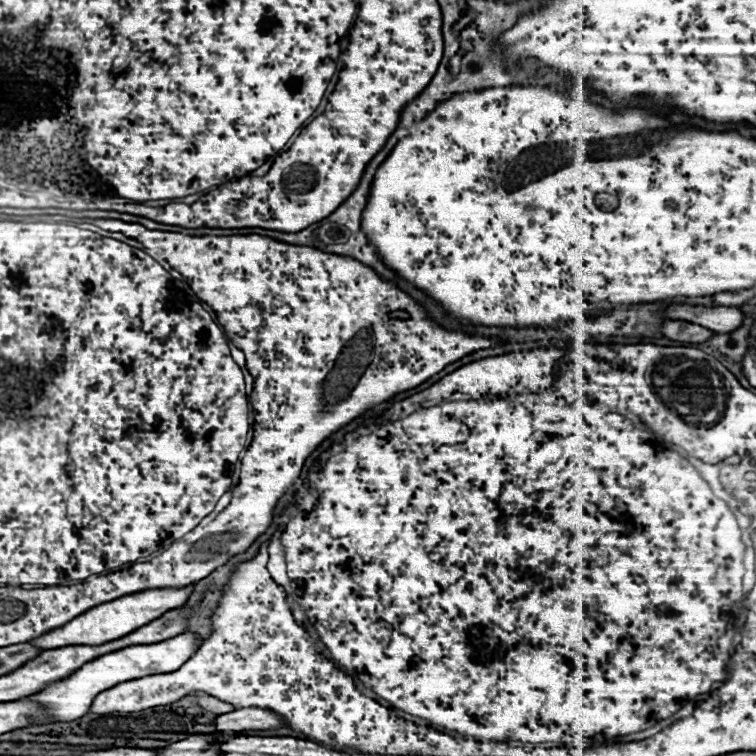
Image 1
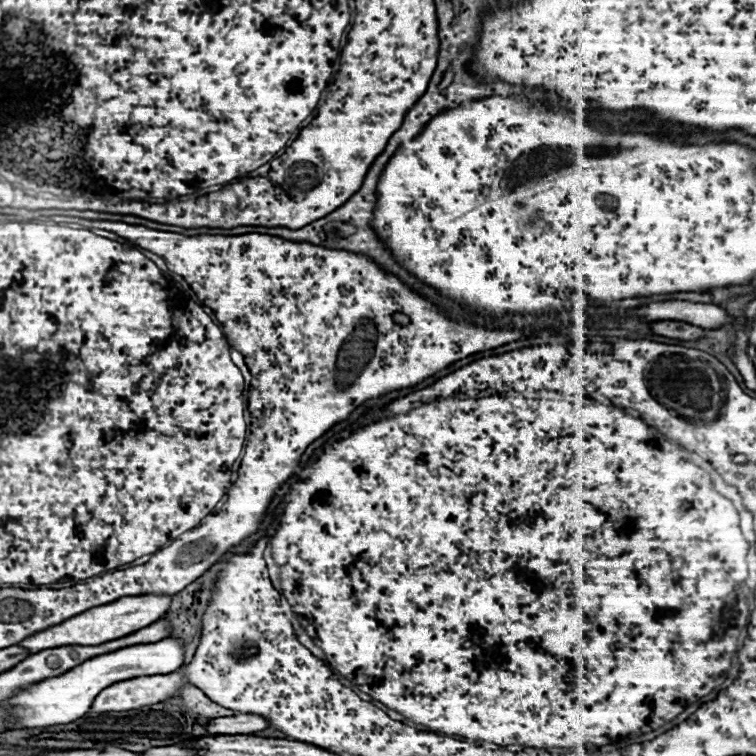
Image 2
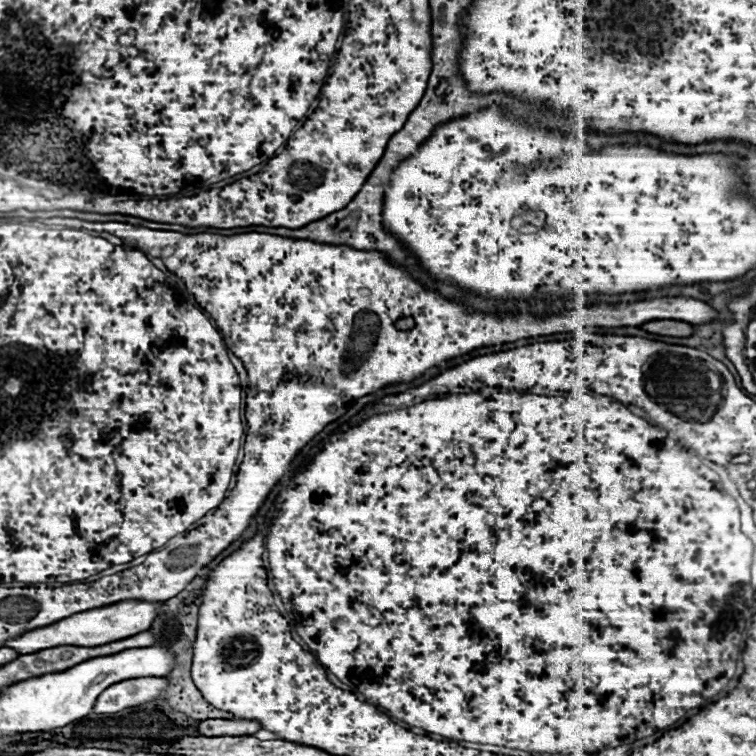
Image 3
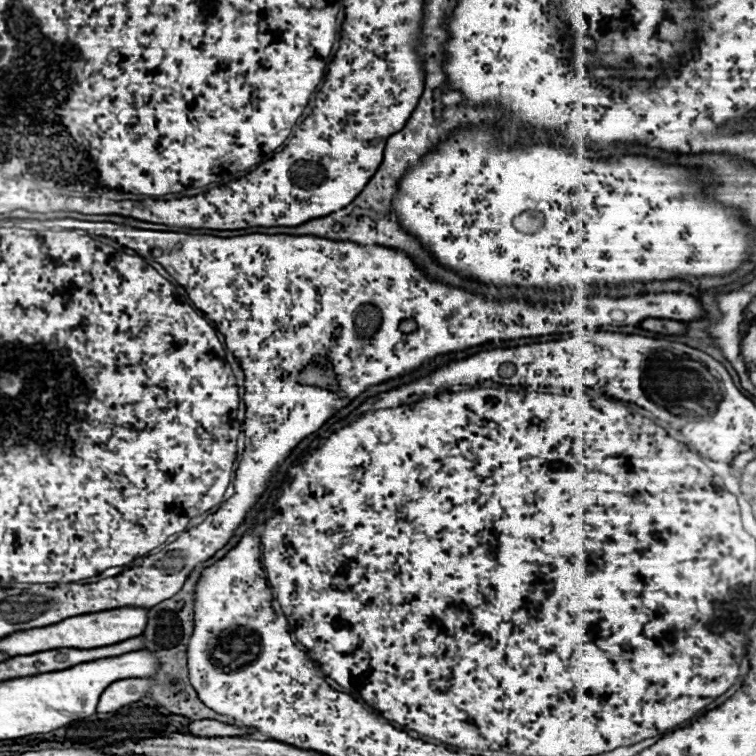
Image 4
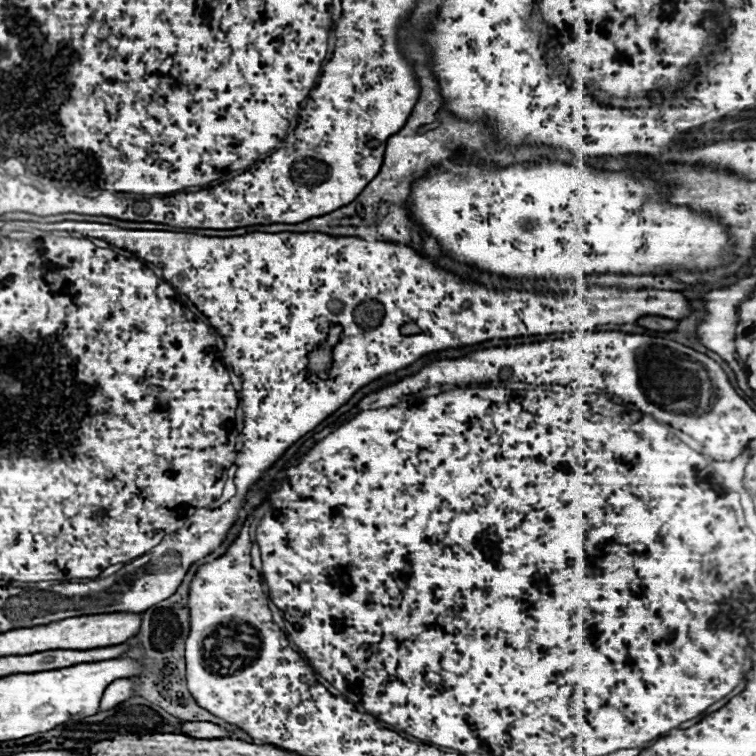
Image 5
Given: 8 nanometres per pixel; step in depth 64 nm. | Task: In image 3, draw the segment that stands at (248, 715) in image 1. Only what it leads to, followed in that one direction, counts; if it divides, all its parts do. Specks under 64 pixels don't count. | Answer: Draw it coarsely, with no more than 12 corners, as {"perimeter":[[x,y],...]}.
{"perimeter":[[254,720],[200,722],[202,736],[252,736],[260,730]]}

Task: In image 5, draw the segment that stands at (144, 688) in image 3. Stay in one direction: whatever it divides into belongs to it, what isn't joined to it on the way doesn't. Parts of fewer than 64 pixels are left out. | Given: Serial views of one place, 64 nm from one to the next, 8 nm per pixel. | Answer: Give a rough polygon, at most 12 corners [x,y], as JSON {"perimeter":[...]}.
{"perimeter":[[134,678],[116,680],[104,690],[100,710],[136,696]]}

